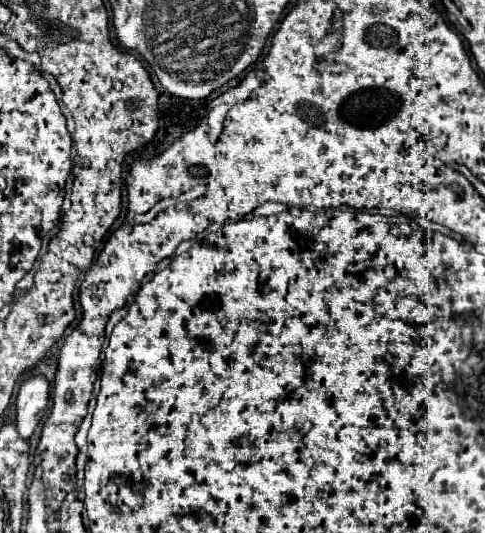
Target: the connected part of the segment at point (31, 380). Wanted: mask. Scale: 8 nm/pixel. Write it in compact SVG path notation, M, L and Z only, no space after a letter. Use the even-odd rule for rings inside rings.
M30 375L16 397L16 427L28 441L48 405L48 381L42 375Z

